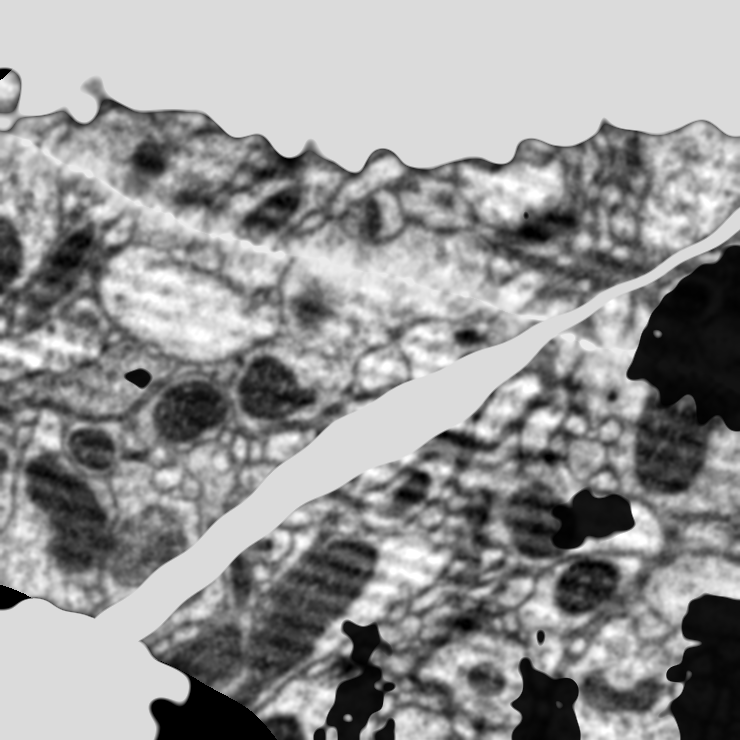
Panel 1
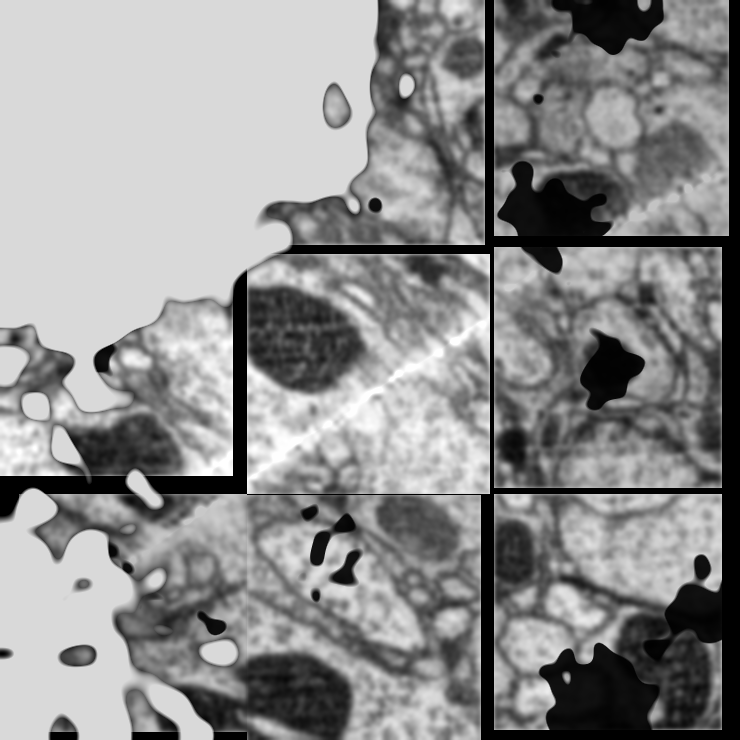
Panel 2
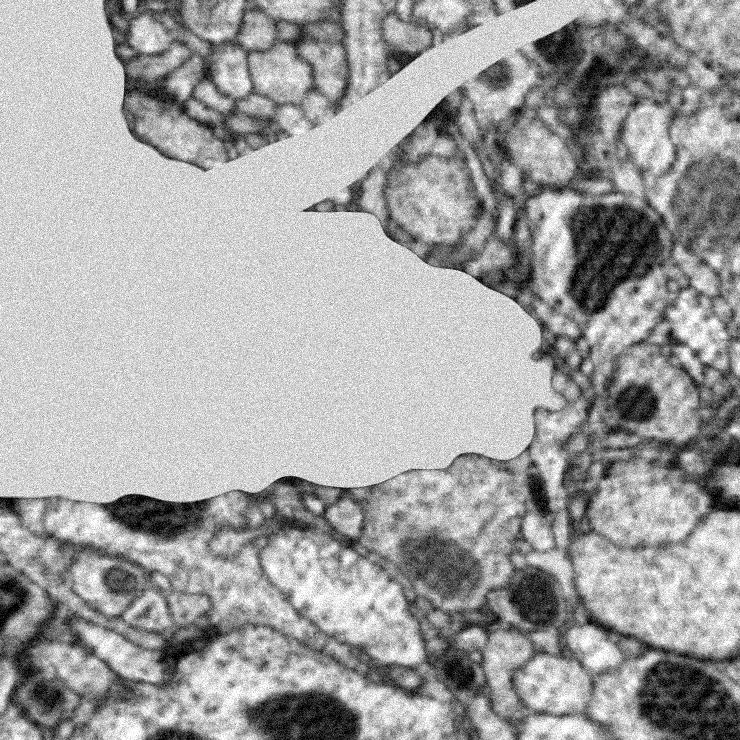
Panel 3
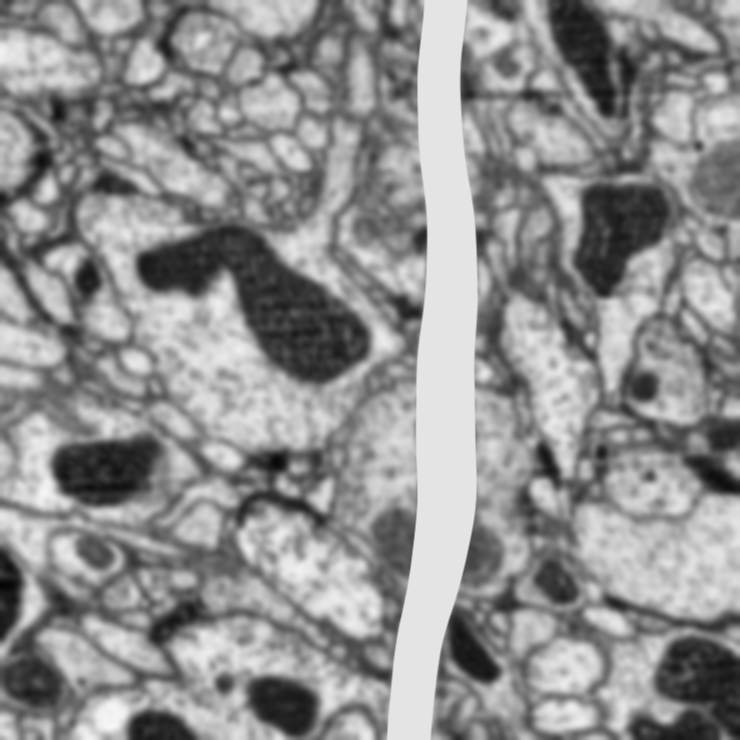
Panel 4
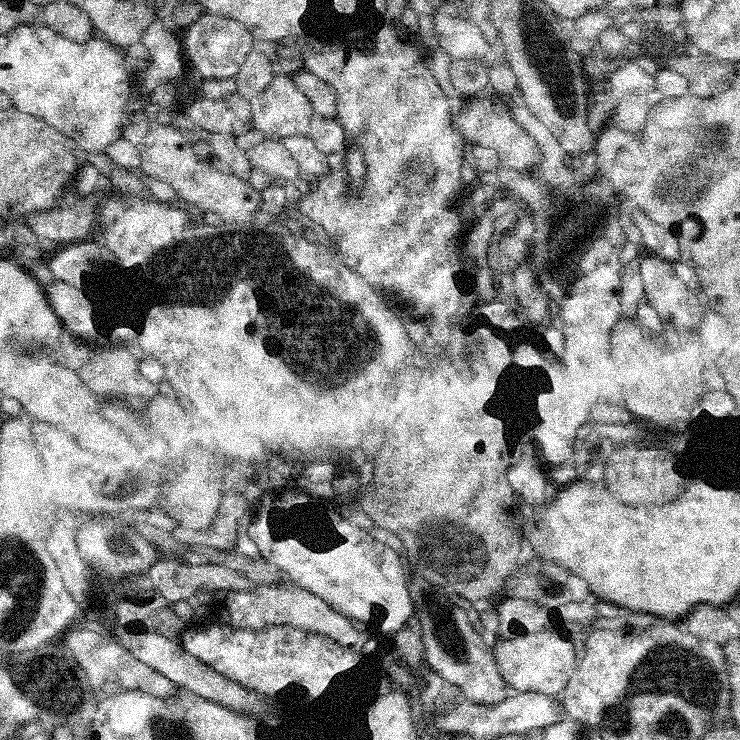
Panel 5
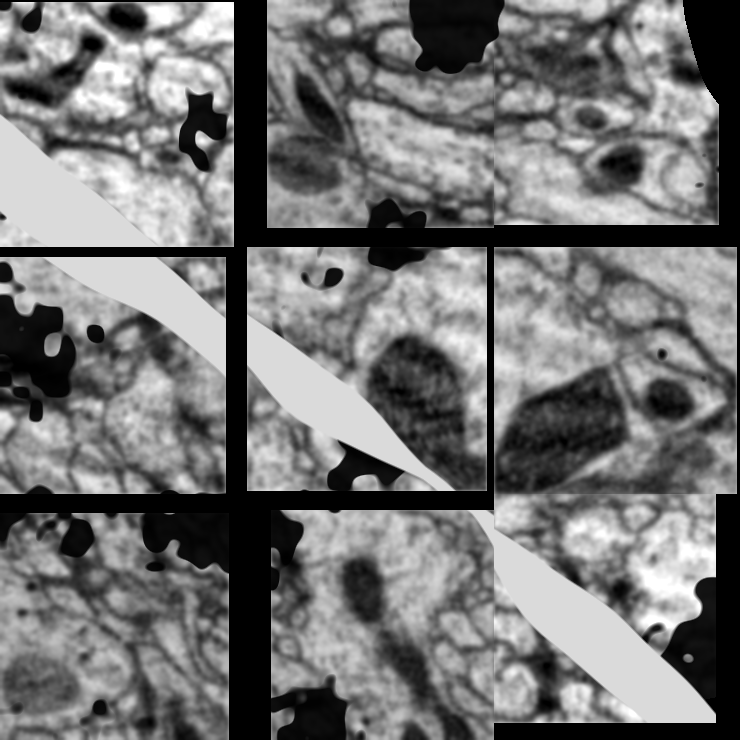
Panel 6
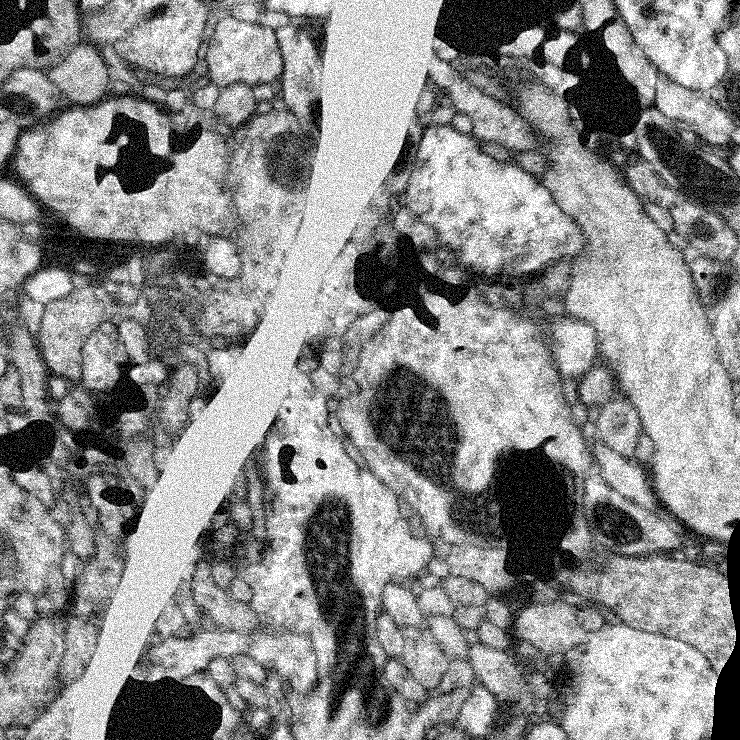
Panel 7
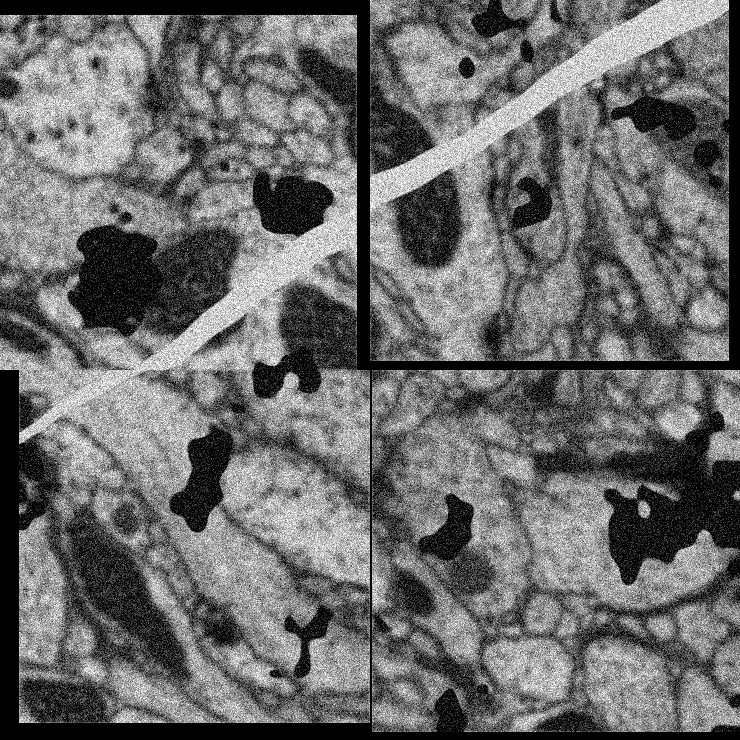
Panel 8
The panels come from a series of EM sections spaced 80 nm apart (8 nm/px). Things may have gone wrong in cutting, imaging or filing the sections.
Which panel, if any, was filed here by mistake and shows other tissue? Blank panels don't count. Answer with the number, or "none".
1

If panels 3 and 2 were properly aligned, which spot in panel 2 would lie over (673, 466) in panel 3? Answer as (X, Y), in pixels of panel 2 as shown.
(655, 435)

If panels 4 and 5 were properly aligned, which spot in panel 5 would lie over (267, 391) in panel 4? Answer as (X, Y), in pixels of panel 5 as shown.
(272, 397)

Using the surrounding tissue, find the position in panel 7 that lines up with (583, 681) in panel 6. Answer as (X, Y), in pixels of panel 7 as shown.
(556, 726)

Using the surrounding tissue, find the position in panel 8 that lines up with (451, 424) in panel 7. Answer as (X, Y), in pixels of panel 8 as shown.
(283, 334)

